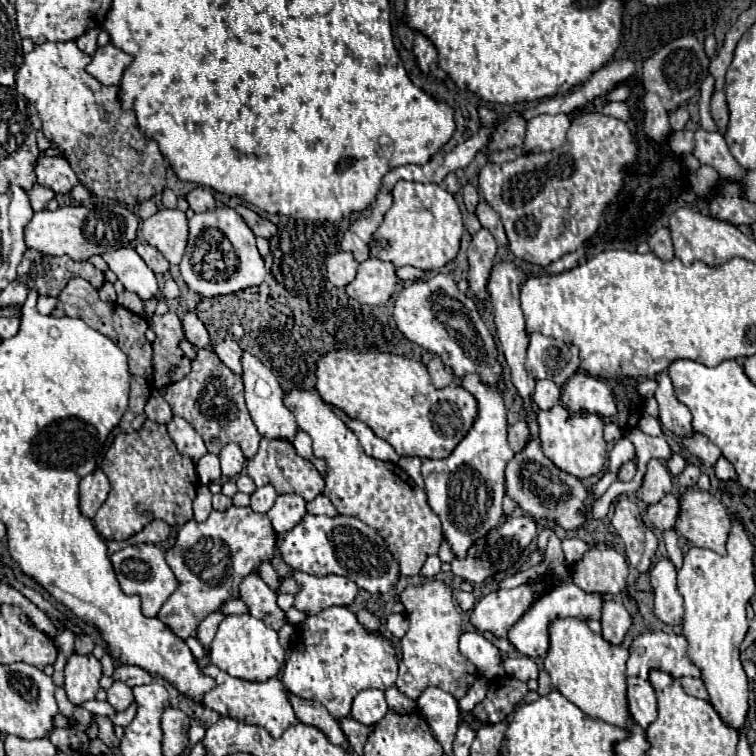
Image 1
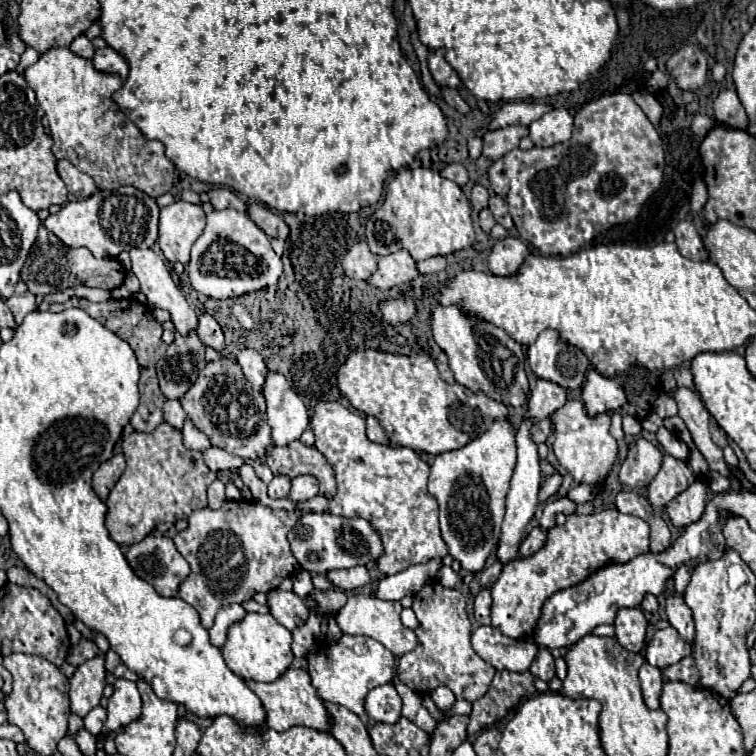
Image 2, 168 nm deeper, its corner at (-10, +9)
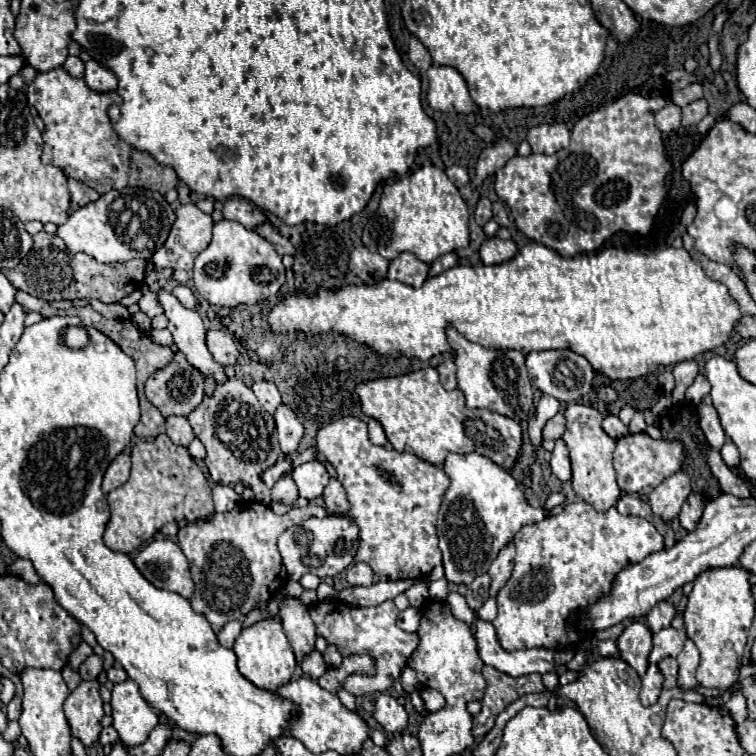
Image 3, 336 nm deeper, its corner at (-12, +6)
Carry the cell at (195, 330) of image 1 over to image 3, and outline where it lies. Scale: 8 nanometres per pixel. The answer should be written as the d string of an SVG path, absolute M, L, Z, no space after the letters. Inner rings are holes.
M208 331L206 335L206 343L208 349L214 357L214 361L218 361L220 365L234 365L238 359L238 349L236 343L230 335L226 335L224 331Z

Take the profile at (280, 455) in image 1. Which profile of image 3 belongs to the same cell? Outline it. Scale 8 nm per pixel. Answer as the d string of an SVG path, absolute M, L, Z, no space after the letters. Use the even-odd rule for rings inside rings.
M330 479L330 483L326 485L324 489L324 503L326 503L326 509L334 515L340 515L340 517L346 517L352 521L352 517L348 515L350 507L348 507L348 499L346 499L346 491L344 487L340 485L338 479Z

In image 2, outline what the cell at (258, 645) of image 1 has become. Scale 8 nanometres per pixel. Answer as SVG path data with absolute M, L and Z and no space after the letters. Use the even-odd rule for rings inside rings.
M248 612L242 620L234 622L228 628L228 638L226 638L226 644L222 646L222 656L226 666L240 678L274 682L280 674L288 670L288 666L294 660L290 644L292 644L290 630L284 628L278 620L274 620L272 614Z

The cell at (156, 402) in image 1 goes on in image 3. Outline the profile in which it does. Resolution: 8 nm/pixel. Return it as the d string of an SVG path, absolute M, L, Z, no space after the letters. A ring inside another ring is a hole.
M176 415L166 419L166 435L170 437L172 443L176 443L180 447L188 447L188 443L192 443L192 439L194 439L194 431L192 431L188 419L176 417Z

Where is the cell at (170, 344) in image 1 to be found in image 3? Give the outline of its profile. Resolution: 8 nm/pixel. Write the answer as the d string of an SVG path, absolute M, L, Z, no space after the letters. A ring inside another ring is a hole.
M182 353L174 355L174 361L170 365L166 365L164 369L156 371L144 385L144 395L146 399L164 415L190 415L204 399L204 377L186 361L186 357Z

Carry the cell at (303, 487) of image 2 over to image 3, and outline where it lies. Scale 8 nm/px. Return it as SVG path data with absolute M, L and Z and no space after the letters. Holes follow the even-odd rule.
M314 459L314 461L308 461L304 465L294 467L292 469L292 479L300 489L300 497L304 497L308 501L314 501L316 497L322 495L324 487L330 481L330 475L328 475L324 463Z

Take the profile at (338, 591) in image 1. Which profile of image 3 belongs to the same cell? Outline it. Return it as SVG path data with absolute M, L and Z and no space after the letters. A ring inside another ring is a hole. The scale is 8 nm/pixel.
M354 563L346 569L348 573L348 583L350 585L372 585L374 583L374 573L368 567L368 563Z

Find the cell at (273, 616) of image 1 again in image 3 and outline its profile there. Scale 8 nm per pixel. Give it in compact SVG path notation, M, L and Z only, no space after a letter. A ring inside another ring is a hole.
M286 599L278 617L298 663L302 663L302 659L314 651L316 643L316 627L306 613L306 605L302 605L298 599Z

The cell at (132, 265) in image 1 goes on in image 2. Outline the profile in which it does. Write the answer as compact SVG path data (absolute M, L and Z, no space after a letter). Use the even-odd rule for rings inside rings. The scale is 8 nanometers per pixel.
M150 248L130 250L132 272L140 280L140 290L146 294L148 306L164 308L172 314L172 322L180 334L188 334L196 328L198 318L190 310L186 298L174 284L166 262Z

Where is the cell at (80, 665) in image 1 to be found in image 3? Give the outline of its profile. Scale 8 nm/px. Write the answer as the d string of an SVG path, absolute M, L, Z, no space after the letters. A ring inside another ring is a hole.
M82 681L66 699L64 715L70 725L72 737L80 739L84 747L98 741L102 731L102 699L98 693L98 681Z

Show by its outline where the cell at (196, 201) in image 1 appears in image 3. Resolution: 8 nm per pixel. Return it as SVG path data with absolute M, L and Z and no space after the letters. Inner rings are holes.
M232 197L224 203L224 219L238 221L246 229L256 229L258 225L268 221L266 215L262 213L262 209L258 209L254 203L250 203L246 199L238 199L238 197Z

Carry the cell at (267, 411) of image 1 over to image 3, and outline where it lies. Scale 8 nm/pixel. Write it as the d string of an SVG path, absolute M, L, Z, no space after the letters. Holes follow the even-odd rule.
M280 405L274 413L276 429L278 429L278 441L284 455L290 455L298 449L298 443L304 435L302 423L296 419L296 413L288 405Z

